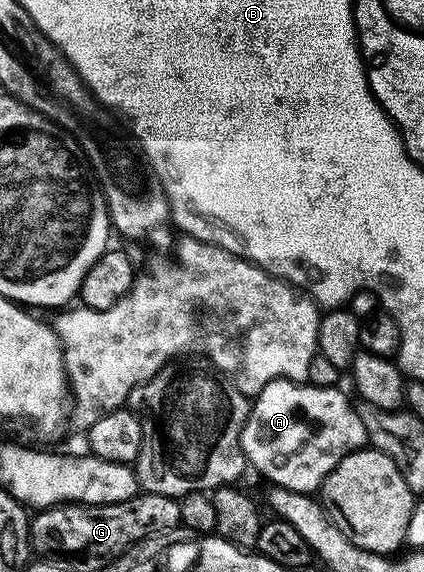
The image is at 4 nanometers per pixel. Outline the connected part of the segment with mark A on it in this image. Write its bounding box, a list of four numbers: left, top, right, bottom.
[239,380,368,493]

